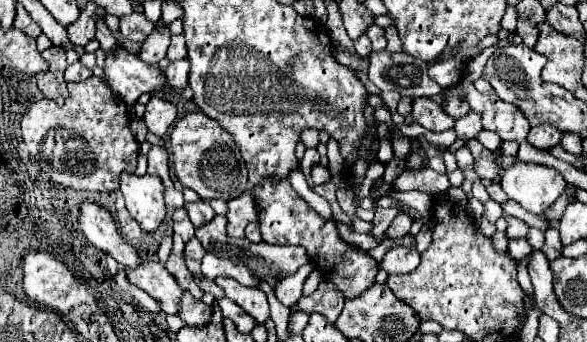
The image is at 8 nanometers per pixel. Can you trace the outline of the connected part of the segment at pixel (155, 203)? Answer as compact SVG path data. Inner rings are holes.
M124 172L120 174L120 190L130 216L142 226L142 230L154 232L166 216L162 180L152 174L136 176Z

